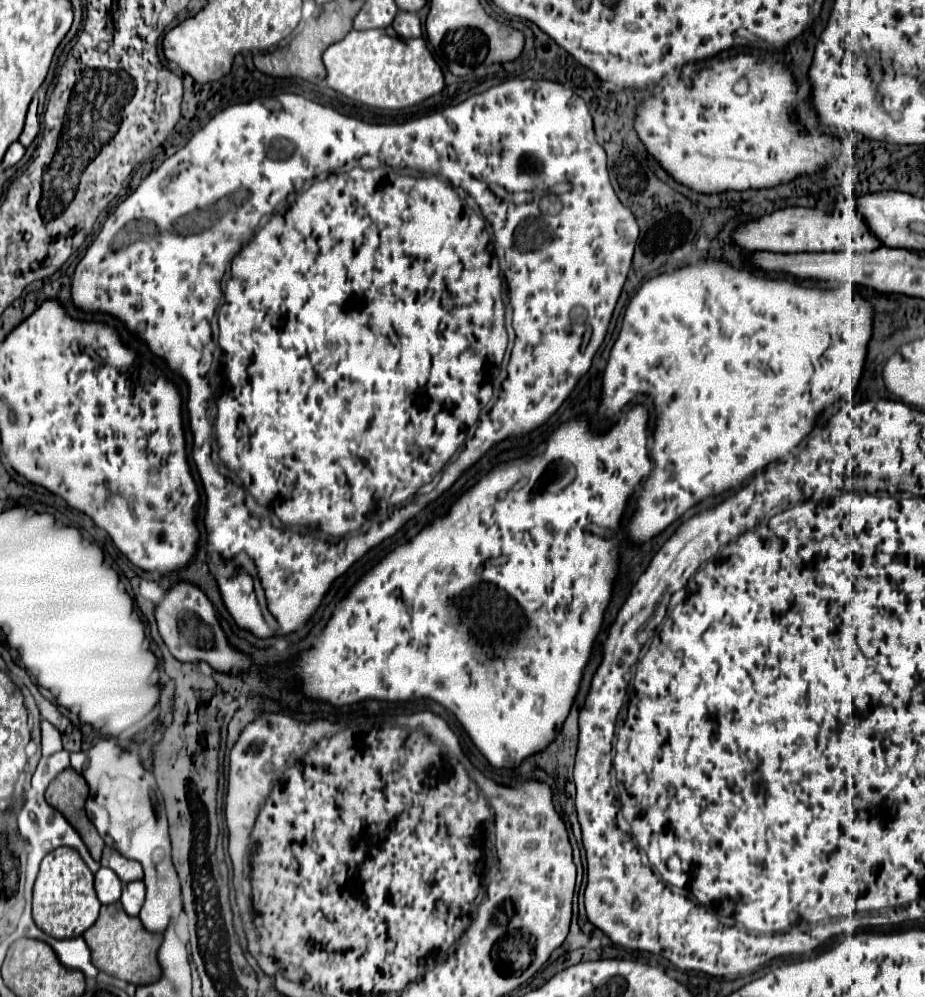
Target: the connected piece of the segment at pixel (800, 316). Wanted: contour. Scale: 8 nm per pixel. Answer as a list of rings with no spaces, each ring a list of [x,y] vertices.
[[[700,261],[696,265],[682,267],[670,275],[662,273],[662,275],[646,281],[626,307],[622,331],[610,351],[610,359],[604,370],[604,395],[600,400],[600,416],[603,419],[619,413],[624,405],[634,400],[636,393],[652,395],[654,403],[658,407],[658,423],[656,423],[654,445],[652,445],[652,475],[642,483],[642,491],[636,495],[638,509],[630,521],[632,541],[644,543],[646,539],[658,535],[670,523],[674,523],[684,511],[694,507],[696,503],[704,501],[710,495],[718,495],[730,487],[736,487],[748,475],[766,467],[770,461],[782,459],[784,455],[788,455],[792,449],[798,447],[798,443],[806,435],[822,431],[823,425],[816,425],[818,413],[824,407],[840,401],[841,405],[838,404],[834,407],[834,413],[836,413],[846,401],[853,400],[848,398],[855,396],[858,381],[860,381],[862,369],[864,369],[866,345],[868,345],[870,333],[872,333],[872,307],[856,293],[852,283],[846,283],[834,291],[806,289],[802,284],[789,278],[779,276],[776,279],[776,276],[752,273],[750,269],[734,269],[722,261]]]

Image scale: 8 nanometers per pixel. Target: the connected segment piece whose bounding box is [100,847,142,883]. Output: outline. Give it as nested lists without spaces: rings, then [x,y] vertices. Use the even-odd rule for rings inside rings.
[[[104,847],[100,863],[102,863],[104,867],[110,867],[112,871],[116,871],[116,875],[120,877],[122,883],[130,883],[130,881],[142,879],[142,865],[140,865],[138,861],[130,861],[130,859],[122,857],[122,855],[116,853],[116,849],[112,849],[112,847]]]

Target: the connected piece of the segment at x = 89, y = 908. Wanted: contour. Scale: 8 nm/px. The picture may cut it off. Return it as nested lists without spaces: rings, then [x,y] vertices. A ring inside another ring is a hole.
[[[60,847],[48,853],[40,865],[40,873],[34,883],[34,923],[56,939],[80,937],[88,927],[94,925],[100,911],[100,901],[94,891],[94,875],[76,849]]]

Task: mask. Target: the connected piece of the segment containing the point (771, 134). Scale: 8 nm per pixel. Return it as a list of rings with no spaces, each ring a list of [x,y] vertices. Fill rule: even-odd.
[[[734,55],[734,57],[728,57],[728,59],[720,61],[718,65],[712,65],[712,67],[708,67],[708,69],[702,69],[692,79],[687,78],[687,76],[682,75],[678,81],[672,79],[672,81],[664,83],[664,85],[662,85],[662,91],[660,91],[654,99],[644,101],[642,111],[640,111],[638,117],[636,117],[636,131],[638,131],[638,137],[642,139],[642,143],[646,145],[646,149],[648,149],[648,151],[658,159],[658,163],[662,165],[662,169],[666,169],[666,171],[668,171],[676,181],[688,185],[690,189],[694,189],[694,191],[698,191],[698,193],[722,193],[722,191],[726,191],[726,189],[744,191],[744,189],[774,187],[774,185],[778,185],[778,183],[792,181],[792,179],[794,179],[796,175],[800,175],[800,173],[812,173],[812,171],[818,171],[820,167],[824,167],[826,163],[832,161],[834,153],[840,153],[840,157],[838,157],[836,163],[838,163],[842,169],[846,169],[848,165],[854,163],[854,157],[852,157],[852,139],[854,139],[854,137],[850,137],[850,141],[844,143],[844,153],[842,153],[842,151],[840,151],[842,145],[840,145],[838,141],[832,141],[832,139],[826,137],[826,135],[808,133],[808,131],[804,131],[798,123],[792,121],[788,105],[792,103],[792,99],[794,99],[794,95],[796,95],[796,81],[794,81],[792,73],[788,73],[782,65],[760,63],[760,61],[754,61],[750,55]],[[742,77],[748,81],[748,91],[746,91],[744,95],[738,95],[738,93],[734,93],[734,85],[736,85]]]

